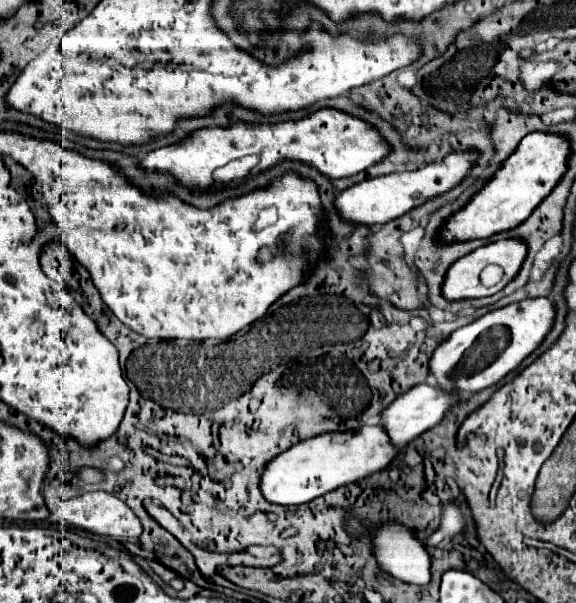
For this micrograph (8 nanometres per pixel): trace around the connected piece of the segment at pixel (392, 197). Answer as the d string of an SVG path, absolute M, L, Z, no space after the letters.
M477 148L467 150L455 150L447 154L441 162L431 162L419 170L413 172L395 172L379 178L363 180L351 188L347 188L343 194L337 196L337 210L341 216L353 224L367 224L367 226L381 226L385 222L391 222L405 212L425 204L427 200L433 200L451 188L459 186L467 176L469 170L477 164L481 152Z

